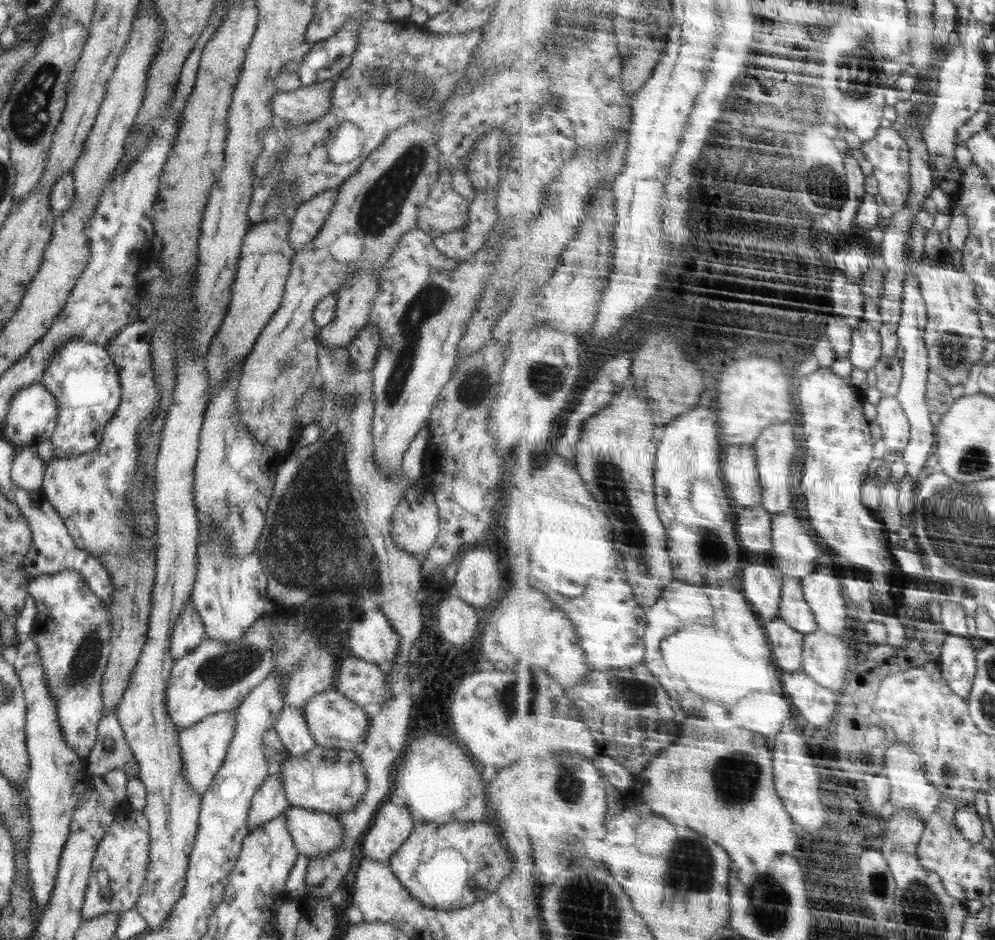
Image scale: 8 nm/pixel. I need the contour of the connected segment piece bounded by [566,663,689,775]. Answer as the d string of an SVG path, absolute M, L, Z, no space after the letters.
M647 663L607 671L594 669L580 686L566 691L582 708L588 726L592 726L598 740L599 755L619 760L638 775L660 756L662 750L670 748L680 738L683 724L689 717L682 703L670 698Z

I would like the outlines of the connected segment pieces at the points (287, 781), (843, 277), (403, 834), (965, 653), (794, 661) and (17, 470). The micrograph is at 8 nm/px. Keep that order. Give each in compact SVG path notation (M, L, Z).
M316 745L302 757L292 757L272 771L280 772L284 792L291 805L332 815L342 814L359 805L367 789L367 776L359 756L351 750Z
M836 270L832 292L836 298L834 316L847 320L855 330L855 326L864 321L864 304L867 298L862 283L857 284L843 270Z
M386 800L376 809L373 820L359 841L360 856L388 864L392 854L412 832L413 826L413 817L405 806Z
M949 635L942 649L940 665L944 678L958 696L968 701L979 669L978 650L972 638L962 635Z
M781 616L766 623L773 653L783 672L803 670L805 635L792 628Z
M35 445L17 449L10 471L12 482L22 490L38 491L47 463L39 457Z

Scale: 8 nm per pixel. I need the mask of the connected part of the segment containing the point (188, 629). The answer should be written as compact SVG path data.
M189 600L189 603L182 609L176 625L173 627L169 646L172 660L176 661L190 654L205 637L206 630L202 619L200 619L200 614L198 614L191 600Z

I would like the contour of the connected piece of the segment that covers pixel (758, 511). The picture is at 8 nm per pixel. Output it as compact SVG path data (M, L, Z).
M763 505L758 508L746 508L744 512L739 512L740 518L740 538L744 542L746 552L751 552L762 563L763 552L771 552L774 548L772 542L772 514Z

